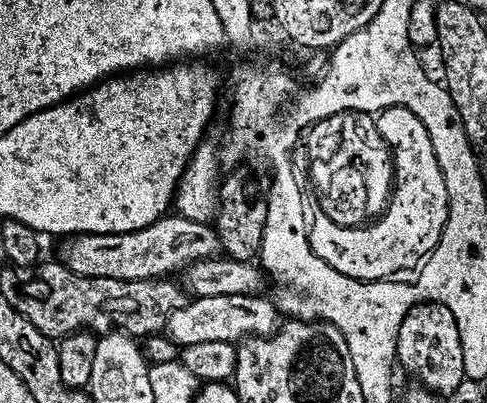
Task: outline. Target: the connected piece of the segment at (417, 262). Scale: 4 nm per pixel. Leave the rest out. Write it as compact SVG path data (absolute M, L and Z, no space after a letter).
M388 107L378 112L377 122L393 156L395 180L386 211L378 219L358 227L341 225L320 210L309 219L311 252L337 269L337 273L369 283L403 281L422 272L436 254L451 212L450 193L435 152L435 141L422 121L409 109Z

